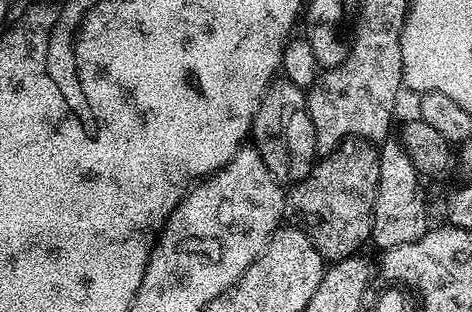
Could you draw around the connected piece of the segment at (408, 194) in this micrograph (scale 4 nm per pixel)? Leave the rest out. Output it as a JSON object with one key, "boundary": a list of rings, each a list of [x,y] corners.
{"boundary":[[[387,138],[378,148],[380,178],[374,195],[374,217],[370,240],[379,244],[379,249],[404,246],[404,242],[416,242],[431,227],[426,217],[426,192],[422,189],[423,177],[419,176],[414,159],[401,139]]]}

